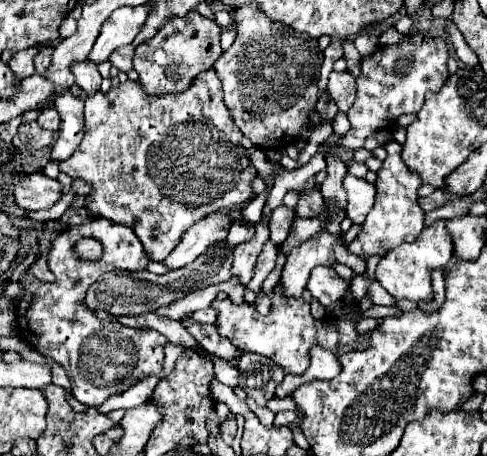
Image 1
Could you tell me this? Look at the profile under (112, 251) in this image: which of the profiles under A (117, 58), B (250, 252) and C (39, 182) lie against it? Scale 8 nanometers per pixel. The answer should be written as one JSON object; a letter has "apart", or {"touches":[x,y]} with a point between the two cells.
{"A":"apart","B":"apart","C":"apart"}

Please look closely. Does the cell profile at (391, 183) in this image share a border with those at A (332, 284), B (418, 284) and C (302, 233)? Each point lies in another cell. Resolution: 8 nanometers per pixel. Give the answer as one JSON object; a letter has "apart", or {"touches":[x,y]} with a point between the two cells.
{"A":"apart","B":{"touches":[402,243]},"C":"apart"}

